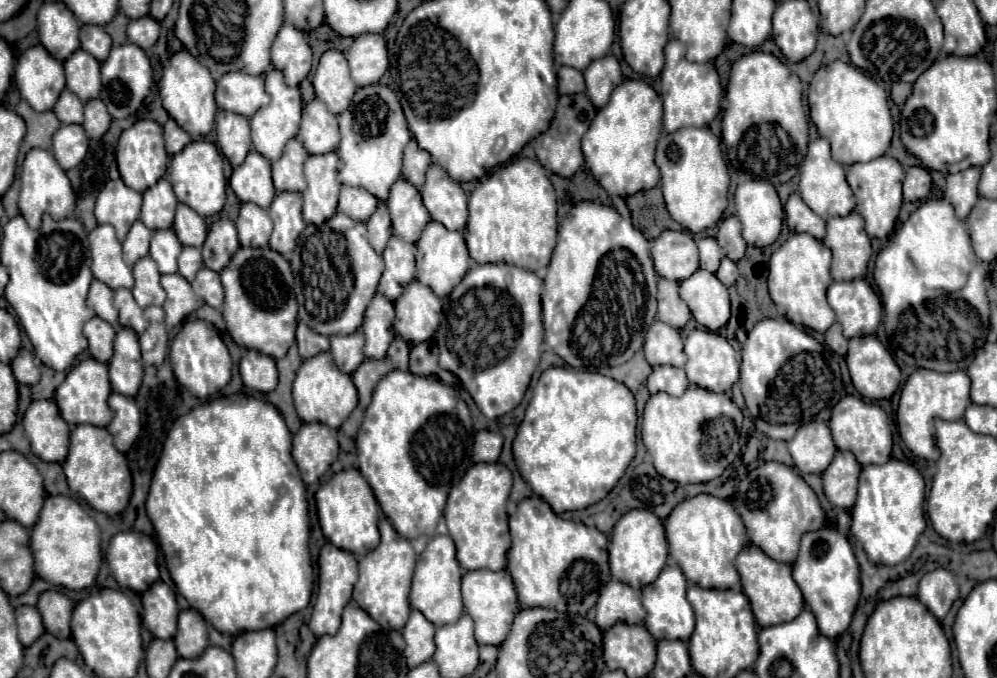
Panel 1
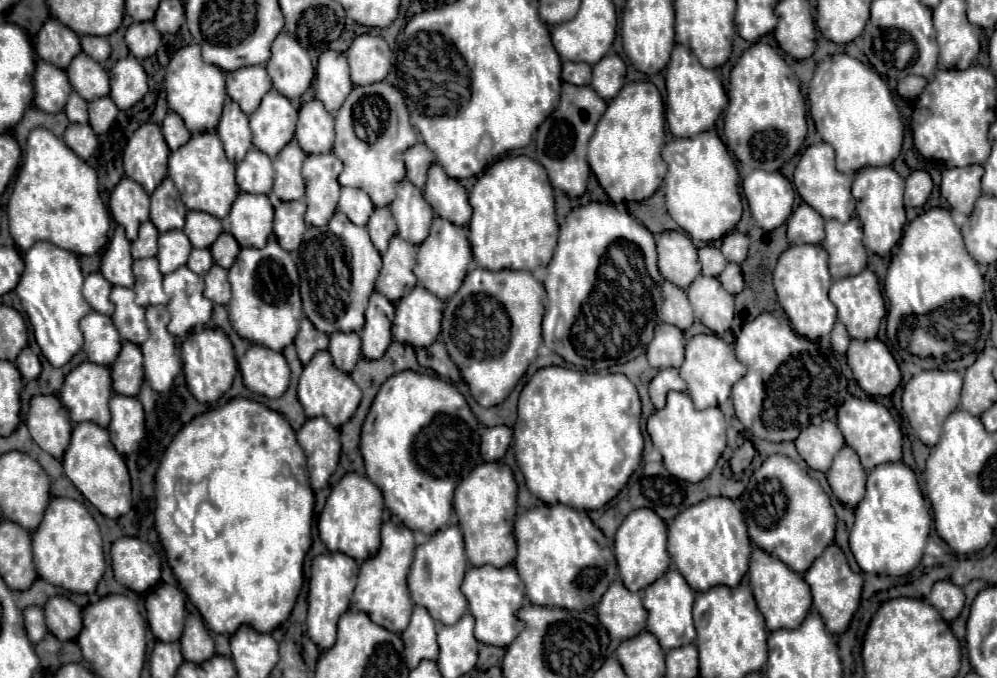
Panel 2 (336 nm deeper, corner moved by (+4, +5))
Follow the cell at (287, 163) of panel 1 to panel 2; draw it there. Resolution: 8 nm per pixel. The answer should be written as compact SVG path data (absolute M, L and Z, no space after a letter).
M292 140L282 148L282 152L274 158L274 194L280 200L300 200L304 198L304 178L302 178L302 162L306 154L298 148L298 142Z

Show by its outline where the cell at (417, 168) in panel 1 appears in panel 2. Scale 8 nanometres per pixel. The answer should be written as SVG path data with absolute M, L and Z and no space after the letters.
M416 142L414 148L408 148L406 152L402 152L402 160L406 164L406 178L414 186L424 188L428 166L434 162L434 156L428 150L428 146L424 142Z

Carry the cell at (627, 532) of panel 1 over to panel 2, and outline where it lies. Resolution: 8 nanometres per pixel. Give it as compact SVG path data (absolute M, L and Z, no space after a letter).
M640 508L630 512L616 530L614 556L618 562L620 578L626 584L626 588L630 592L644 590L670 566L670 556L666 552L666 524L650 508Z

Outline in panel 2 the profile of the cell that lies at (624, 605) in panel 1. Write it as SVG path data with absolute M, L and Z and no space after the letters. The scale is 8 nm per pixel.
M616 580L614 584L610 584L608 592L598 602L596 612L598 612L600 624L608 630L608 634L610 634L612 640L634 638L638 632L642 632L646 628L646 610L642 608L642 594L640 592L630 592L620 580Z

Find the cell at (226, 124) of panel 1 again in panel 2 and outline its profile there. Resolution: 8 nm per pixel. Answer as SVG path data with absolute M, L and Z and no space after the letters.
M226 100L226 104L224 104L222 118L218 124L218 136L224 144L228 160L234 164L240 164L244 160L246 152L252 148L248 116L232 100Z

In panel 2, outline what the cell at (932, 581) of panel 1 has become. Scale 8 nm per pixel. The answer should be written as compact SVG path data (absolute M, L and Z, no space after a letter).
M936 582L934 588L932 588L932 592L930 592L928 602L934 608L938 608L940 616L946 622L950 622L964 608L964 592L962 592L960 586L952 584L952 582Z

